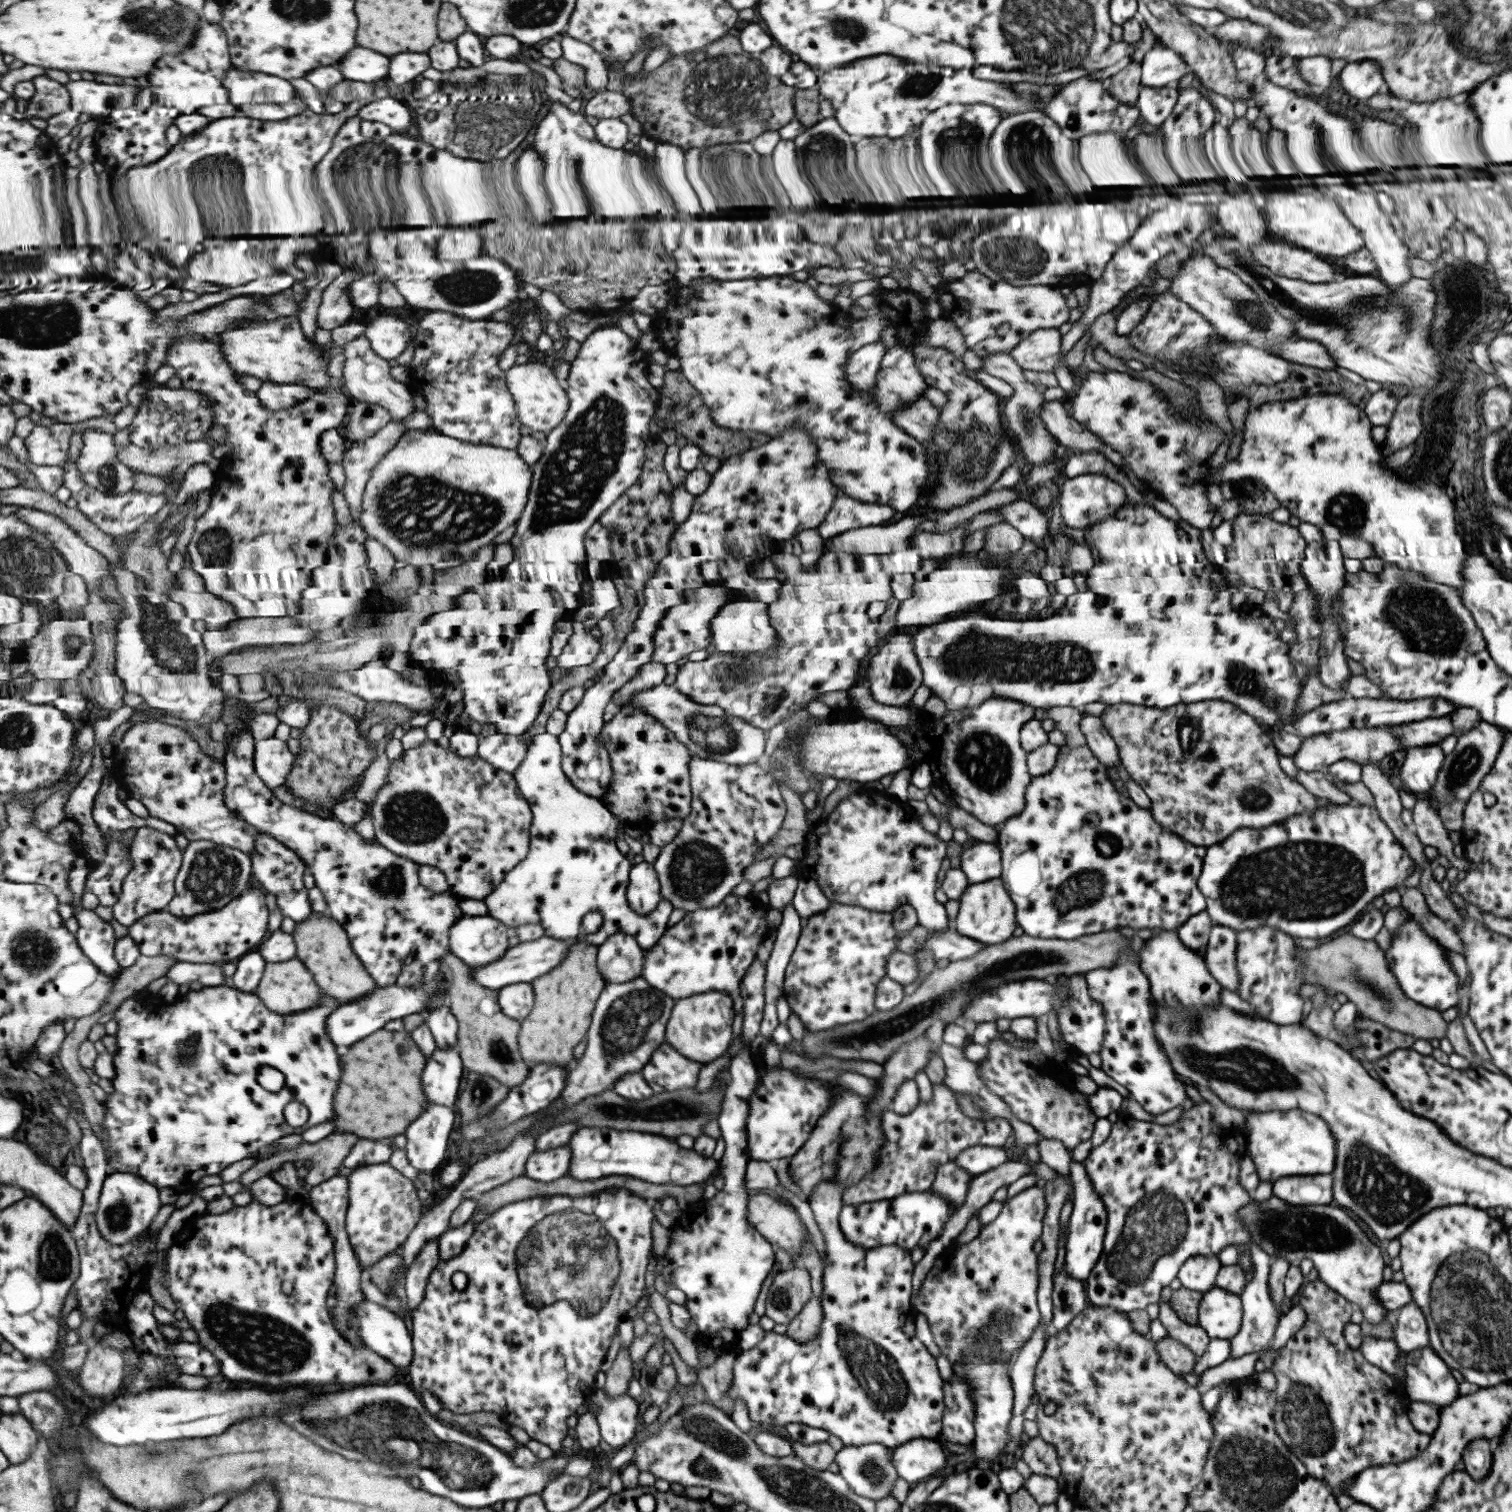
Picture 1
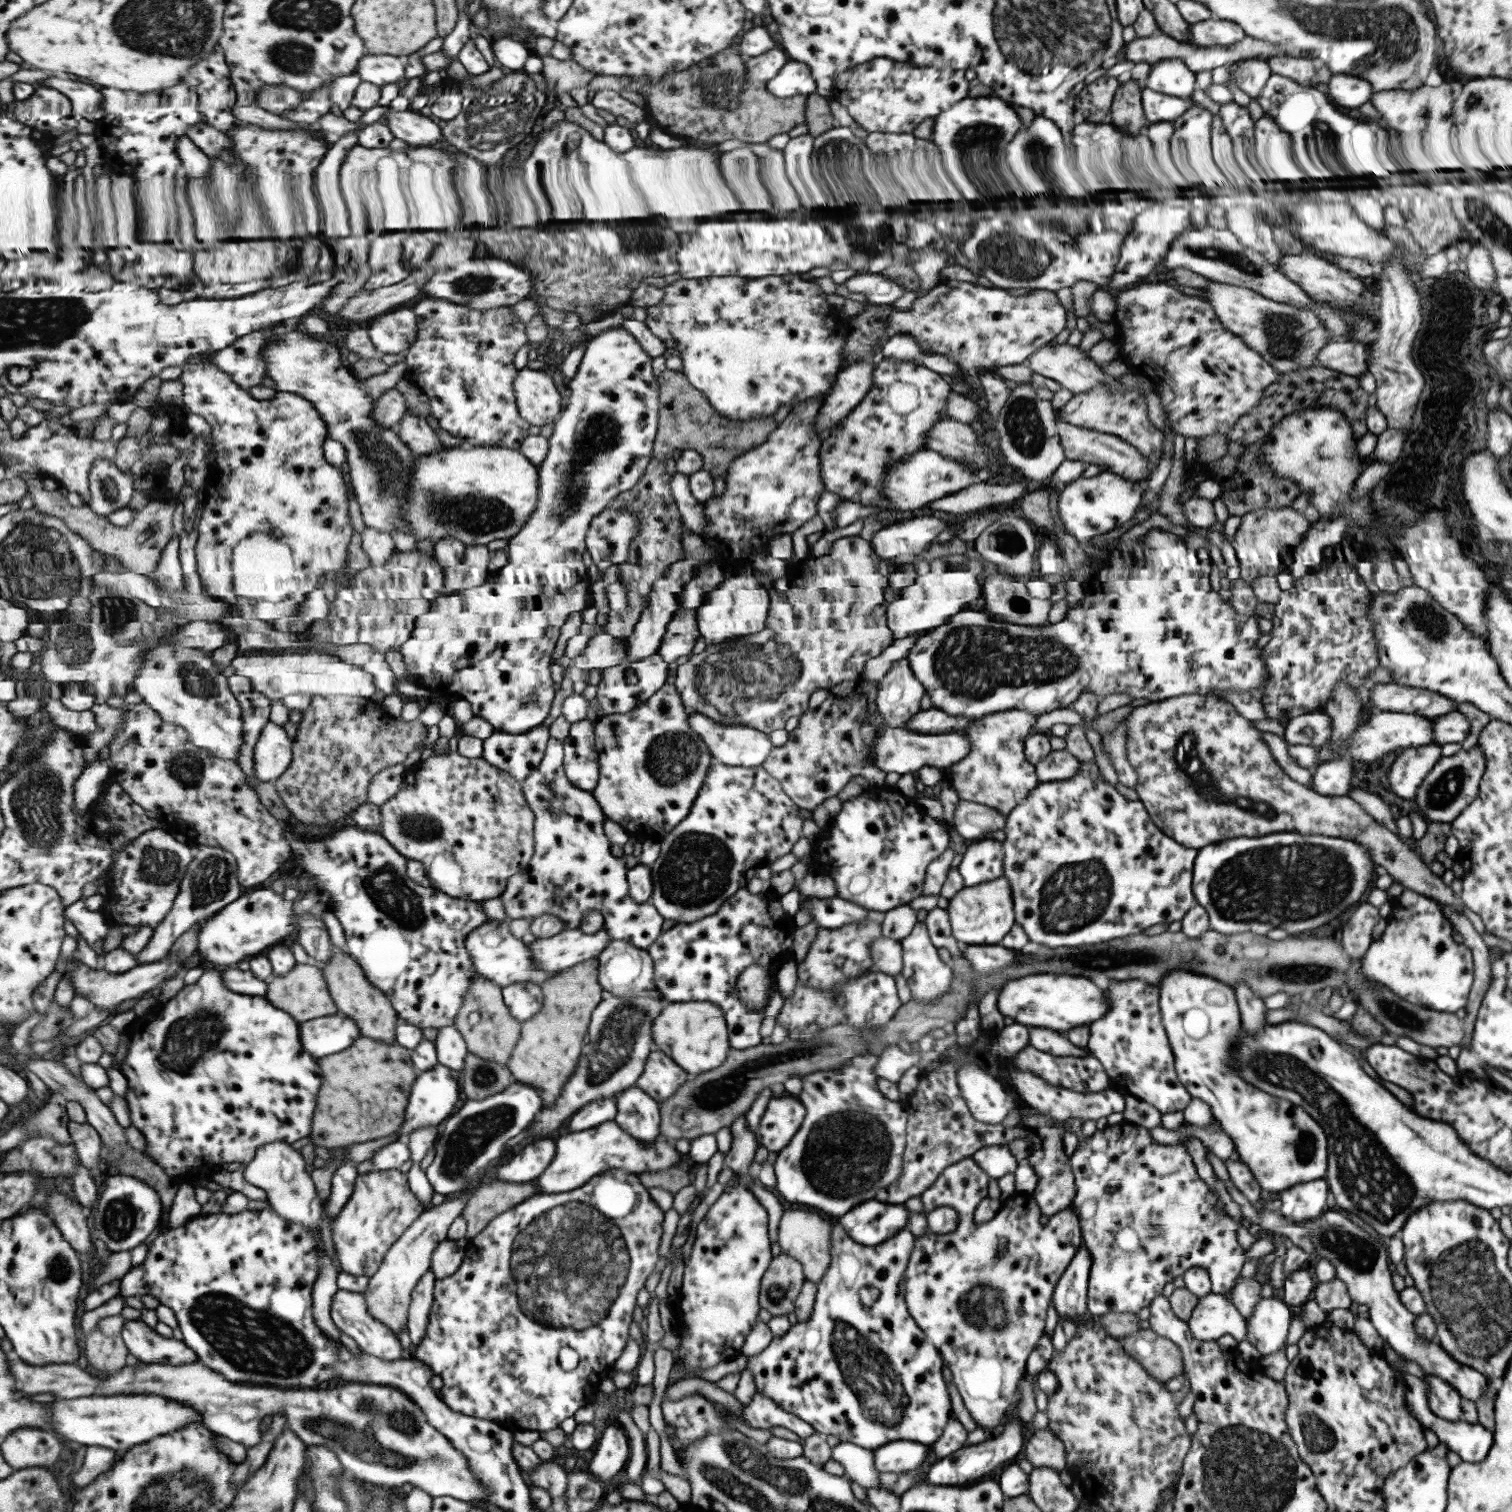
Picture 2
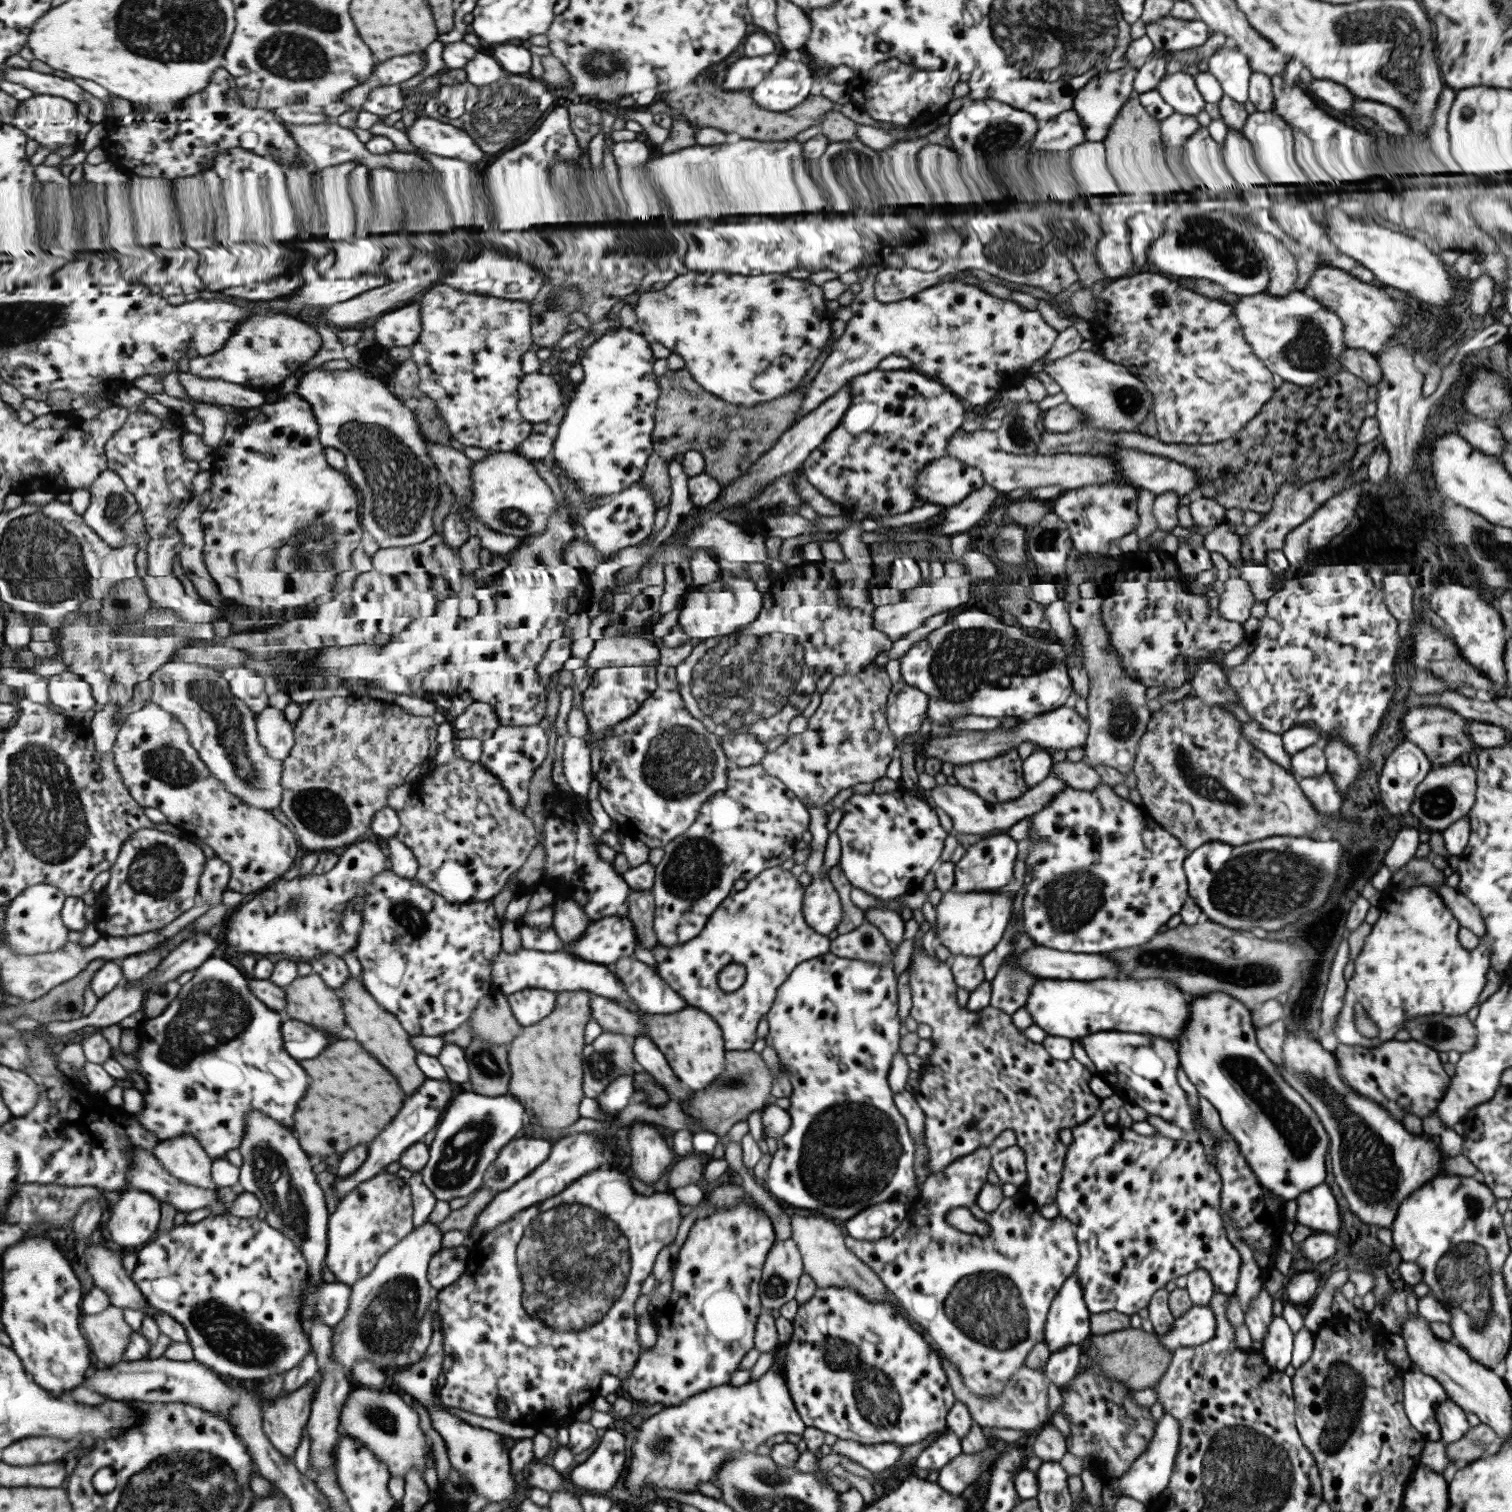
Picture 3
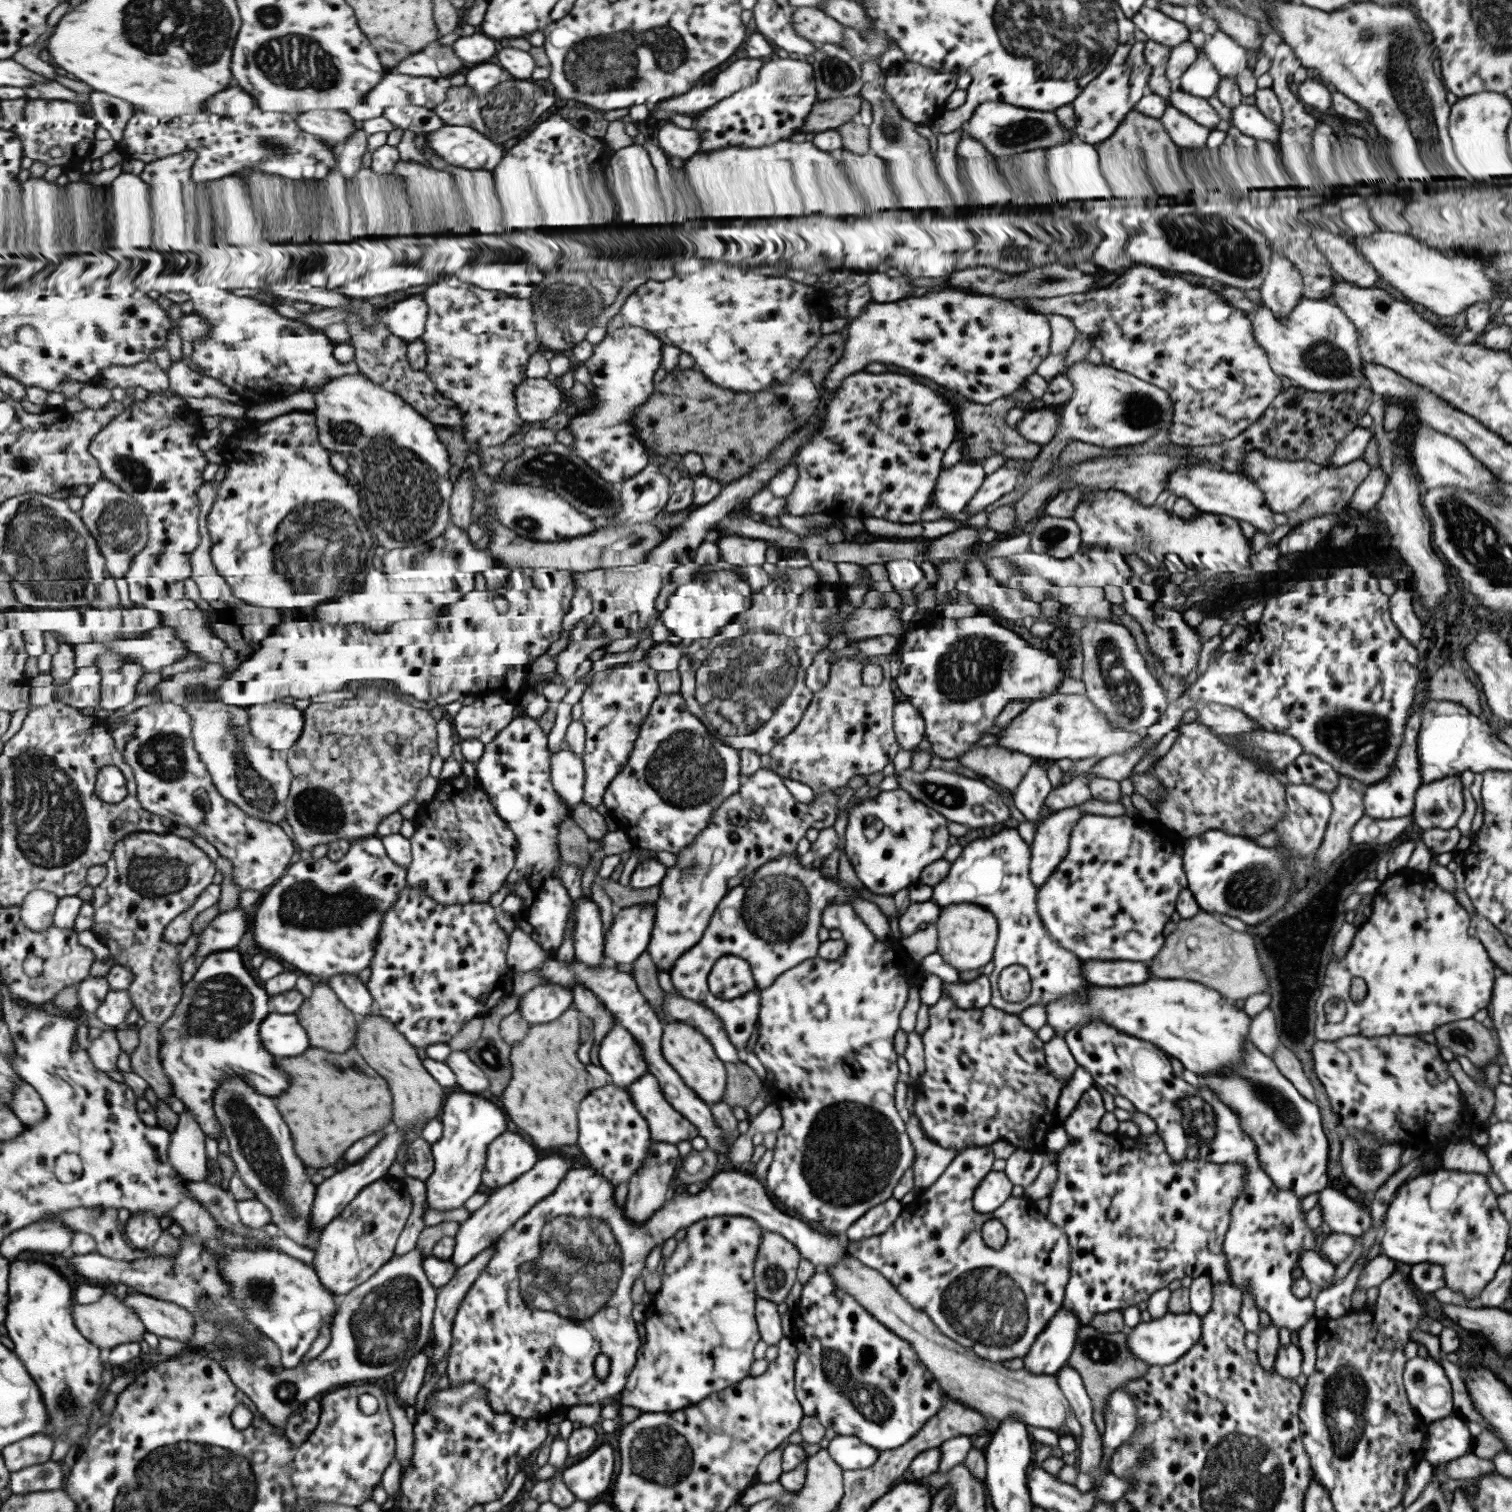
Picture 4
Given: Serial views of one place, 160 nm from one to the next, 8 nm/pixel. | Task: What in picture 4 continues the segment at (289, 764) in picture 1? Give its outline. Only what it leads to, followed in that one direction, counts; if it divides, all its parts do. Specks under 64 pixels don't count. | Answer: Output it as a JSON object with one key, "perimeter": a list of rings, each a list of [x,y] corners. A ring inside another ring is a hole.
{"perimeter":[[[274,701],[247,708],[250,728],[259,744],[283,754],[293,749],[306,728],[306,714],[293,704]]]}

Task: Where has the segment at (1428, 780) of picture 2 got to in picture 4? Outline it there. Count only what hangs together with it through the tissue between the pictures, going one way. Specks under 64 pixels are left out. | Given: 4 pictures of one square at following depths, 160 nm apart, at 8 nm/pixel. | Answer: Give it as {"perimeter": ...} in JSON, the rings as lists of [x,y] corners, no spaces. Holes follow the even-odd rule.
{"perimeter":[[[1458,775],[1420,784],[1414,794],[1412,820],[1423,831],[1455,827],[1464,809],[1461,792]]]}

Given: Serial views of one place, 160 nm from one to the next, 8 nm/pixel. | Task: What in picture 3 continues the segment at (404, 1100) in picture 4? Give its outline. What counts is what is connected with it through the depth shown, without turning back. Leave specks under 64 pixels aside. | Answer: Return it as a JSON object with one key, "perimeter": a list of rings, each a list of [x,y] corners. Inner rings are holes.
{"perimeter":[[[349,977],[339,992],[342,997],[343,1008],[346,1011],[346,1024],[356,1034],[356,1039],[372,1052],[395,1076],[398,1076],[403,1090],[408,1097],[415,1091],[421,1090],[428,1079],[426,1072],[418,1065],[418,1049],[412,1043],[410,1032],[402,1025],[392,1012],[383,1008],[378,1000],[367,990],[361,978]]]}

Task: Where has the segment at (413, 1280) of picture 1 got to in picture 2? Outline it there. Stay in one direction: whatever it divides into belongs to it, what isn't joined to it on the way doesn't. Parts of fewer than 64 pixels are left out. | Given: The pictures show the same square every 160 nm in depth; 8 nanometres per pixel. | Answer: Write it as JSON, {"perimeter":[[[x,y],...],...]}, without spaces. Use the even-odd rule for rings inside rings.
{"perimeter":[[[431,1268],[422,1277],[422,1282],[415,1288],[414,1299],[410,1306],[410,1318],[407,1321],[412,1347],[418,1347],[420,1340],[425,1336],[434,1301],[436,1284],[434,1270]]]}

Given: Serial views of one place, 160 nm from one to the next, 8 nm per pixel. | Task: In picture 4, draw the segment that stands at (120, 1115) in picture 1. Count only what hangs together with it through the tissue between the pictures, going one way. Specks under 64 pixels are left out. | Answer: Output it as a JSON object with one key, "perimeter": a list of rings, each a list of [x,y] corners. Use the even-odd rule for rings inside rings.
{"perimeter":[[[236,949],[215,952],[207,956],[192,979],[185,984],[184,995],[177,1006],[177,1011],[160,1028],[162,1065],[174,1086],[174,1096],[194,1114],[206,1136],[215,1139],[225,1135],[225,1132],[215,1112],[214,1096],[228,1074],[245,1077],[254,1088],[258,1089],[258,1092],[272,1096],[276,1100],[285,1092],[285,1088],[291,1086],[291,1078],[287,1078],[287,1073],[278,1064],[279,1058],[272,1055],[263,1044],[262,1024],[273,1011],[271,994],[265,987],[259,986],[257,980],[251,976],[249,968]]]}

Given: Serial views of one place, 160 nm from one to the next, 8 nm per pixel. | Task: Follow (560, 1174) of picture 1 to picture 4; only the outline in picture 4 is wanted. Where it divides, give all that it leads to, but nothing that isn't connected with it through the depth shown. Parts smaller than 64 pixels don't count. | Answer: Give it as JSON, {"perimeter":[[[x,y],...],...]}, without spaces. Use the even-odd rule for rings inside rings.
{"perimeter":[[[507,1131],[490,1145],[482,1184],[497,1190],[515,1183],[539,1163],[539,1151],[540,1148],[528,1144],[519,1133]]]}

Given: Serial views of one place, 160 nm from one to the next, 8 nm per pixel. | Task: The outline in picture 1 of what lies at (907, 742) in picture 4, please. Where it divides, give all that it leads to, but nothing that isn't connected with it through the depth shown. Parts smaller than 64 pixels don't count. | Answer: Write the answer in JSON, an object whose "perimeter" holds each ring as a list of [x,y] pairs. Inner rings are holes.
{"perimeter":[[[895,630],[873,654],[868,662],[865,673],[867,673],[867,684],[865,688],[871,694],[871,698],[879,704],[893,707],[906,707],[911,700],[915,690],[922,684],[921,669],[917,664],[911,638],[905,631]]]}

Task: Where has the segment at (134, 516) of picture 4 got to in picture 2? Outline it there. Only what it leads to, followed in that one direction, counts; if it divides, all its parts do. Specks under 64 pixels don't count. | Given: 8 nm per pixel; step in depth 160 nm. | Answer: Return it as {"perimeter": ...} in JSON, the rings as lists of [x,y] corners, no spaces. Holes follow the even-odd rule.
{"perimeter":[[[97,459],[90,474],[91,500],[89,506],[100,516],[108,516],[127,508],[135,494],[135,479],[131,472],[123,472],[119,465],[109,459]]]}

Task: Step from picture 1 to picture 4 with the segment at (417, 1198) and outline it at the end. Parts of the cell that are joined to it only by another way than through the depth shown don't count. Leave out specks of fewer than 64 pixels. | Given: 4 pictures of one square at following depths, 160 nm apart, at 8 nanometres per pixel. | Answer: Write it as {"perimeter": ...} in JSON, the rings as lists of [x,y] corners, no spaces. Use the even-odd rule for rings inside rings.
{"perimeter":[[[388,1174],[367,1186],[348,1204],[342,1216],[335,1218],[320,1234],[320,1243],[315,1250],[313,1267],[319,1273],[323,1288],[327,1288],[331,1294],[341,1298],[370,1280],[382,1266],[389,1263],[396,1255],[397,1242],[402,1232],[406,1230],[407,1222],[413,1211],[414,1200],[403,1177]]]}

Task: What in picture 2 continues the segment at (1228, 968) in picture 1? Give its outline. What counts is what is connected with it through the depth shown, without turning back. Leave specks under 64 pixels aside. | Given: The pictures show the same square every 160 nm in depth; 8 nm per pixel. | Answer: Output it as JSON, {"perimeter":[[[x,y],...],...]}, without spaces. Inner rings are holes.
{"perimeter":[[[1244,983],[1230,986],[1235,993],[1235,1000],[1240,1014],[1240,1026],[1249,1035],[1254,1035],[1261,1027],[1269,1025],[1264,1018],[1266,1008],[1263,1000]]]}

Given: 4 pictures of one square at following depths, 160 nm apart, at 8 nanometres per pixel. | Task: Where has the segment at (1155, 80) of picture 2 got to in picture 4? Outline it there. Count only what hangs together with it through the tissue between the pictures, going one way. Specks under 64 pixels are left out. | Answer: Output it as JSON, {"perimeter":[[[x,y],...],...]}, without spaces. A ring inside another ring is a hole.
{"perimeter":[[[1179,87],[1170,90],[1168,104],[1209,130],[1220,120],[1215,109],[1205,99],[1193,96]]]}

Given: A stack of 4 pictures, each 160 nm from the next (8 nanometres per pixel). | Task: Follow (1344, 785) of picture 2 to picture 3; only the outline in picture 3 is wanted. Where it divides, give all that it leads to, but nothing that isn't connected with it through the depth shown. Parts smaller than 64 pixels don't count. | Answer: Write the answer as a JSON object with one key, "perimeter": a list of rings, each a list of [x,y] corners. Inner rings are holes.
{"perimeter":[[[1325,771],[1317,776],[1297,779],[1305,800],[1323,816],[1335,816],[1342,805],[1340,792],[1331,775]]]}

